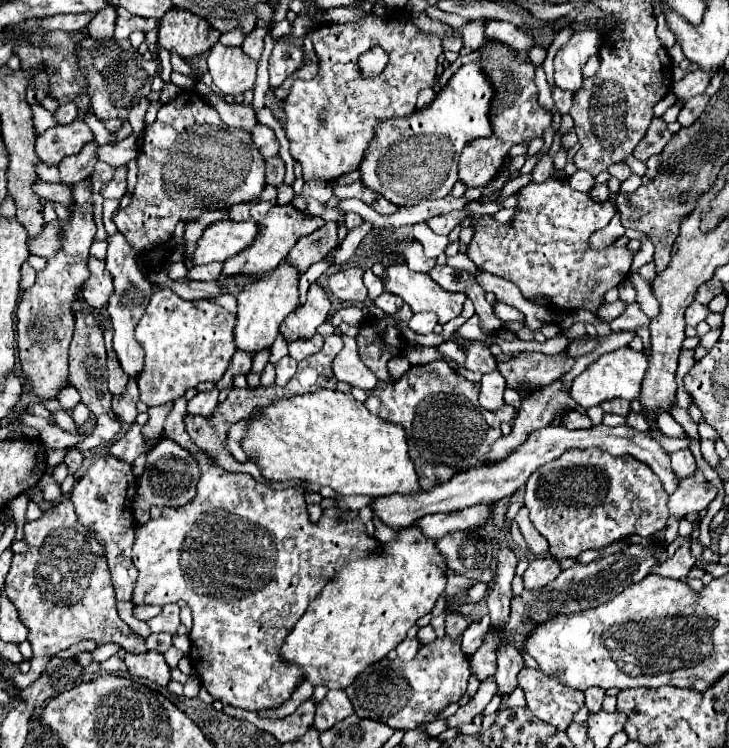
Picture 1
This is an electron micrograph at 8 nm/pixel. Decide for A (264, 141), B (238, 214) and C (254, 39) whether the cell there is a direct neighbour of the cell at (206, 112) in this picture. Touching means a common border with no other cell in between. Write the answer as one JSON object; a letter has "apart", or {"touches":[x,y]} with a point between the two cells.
{"A":{"touches":[255,146]},"B":{"touches":[239,203]},"C":"apart"}

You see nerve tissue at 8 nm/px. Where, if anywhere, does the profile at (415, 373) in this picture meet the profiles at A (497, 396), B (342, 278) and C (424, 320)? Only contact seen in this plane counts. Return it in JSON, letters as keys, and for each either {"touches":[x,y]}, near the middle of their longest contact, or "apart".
{"A":{"touches":[481,405]},"B":"apart","C":"apart"}

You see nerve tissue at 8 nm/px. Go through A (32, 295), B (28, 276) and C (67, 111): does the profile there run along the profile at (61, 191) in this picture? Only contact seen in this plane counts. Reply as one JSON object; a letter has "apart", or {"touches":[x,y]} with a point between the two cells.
{"A":{"touches":[72,199]},"B":"apart","C":"apart"}

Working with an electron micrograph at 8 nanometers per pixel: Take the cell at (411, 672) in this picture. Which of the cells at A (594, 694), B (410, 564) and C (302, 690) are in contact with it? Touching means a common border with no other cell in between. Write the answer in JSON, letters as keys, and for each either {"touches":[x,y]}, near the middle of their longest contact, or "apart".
{"A":"apart","B":{"touches":[365,670]},"C":"apart"}

